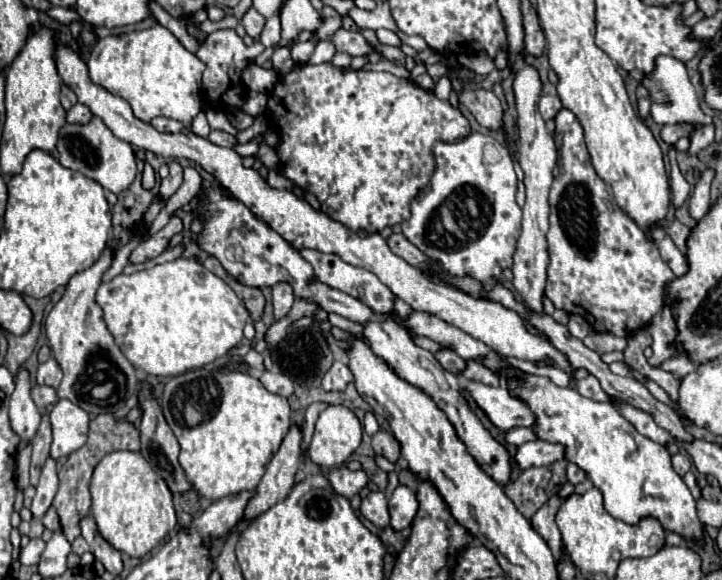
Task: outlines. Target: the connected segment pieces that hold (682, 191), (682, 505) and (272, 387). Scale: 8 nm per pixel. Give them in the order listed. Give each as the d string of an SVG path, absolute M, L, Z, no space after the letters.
M673 146L668 152L668 157L671 165L670 186L671 190L673 190L673 206L679 208L679 206L683 206L685 200L689 198L691 186L689 186L689 182L683 178L683 174L681 174L681 170L679 170L679 166L677 166L676 152L677 150Z
M497 372L497 376L511 396L525 402L535 414L535 424L531 426L535 436L565 448L565 460L577 464L587 474L591 484L603 494L611 516L627 524L655 518L663 530L703 546L703 522L697 516L697 502L683 478L673 470L665 446L639 434L611 402L595 402L573 388L559 388L549 378L529 372L517 372L511 378L505 372Z
M265 370L259 380L273 394L279 394L279 396L285 396L285 398L293 394L293 384L285 374L273 374L273 372Z

